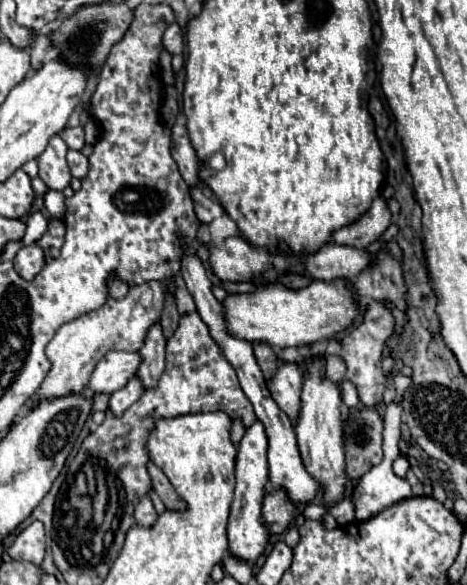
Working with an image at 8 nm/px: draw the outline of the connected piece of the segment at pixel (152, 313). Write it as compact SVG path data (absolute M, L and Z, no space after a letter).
M148 281L144 285L136 285L128 291L124 299L112 299L90 313L84 313L64 325L56 331L54 339L48 343L48 359L52 363L50 373L42 381L42 387L38 391L38 399L54 399L68 395L72 391L82 391L88 385L88 377L100 357L104 357L106 351L118 349L118 351L140 351L144 345L144 337L148 335L148 329L156 323L160 323L162 309L164 309L164 293L174 295L176 287L172 281Z

